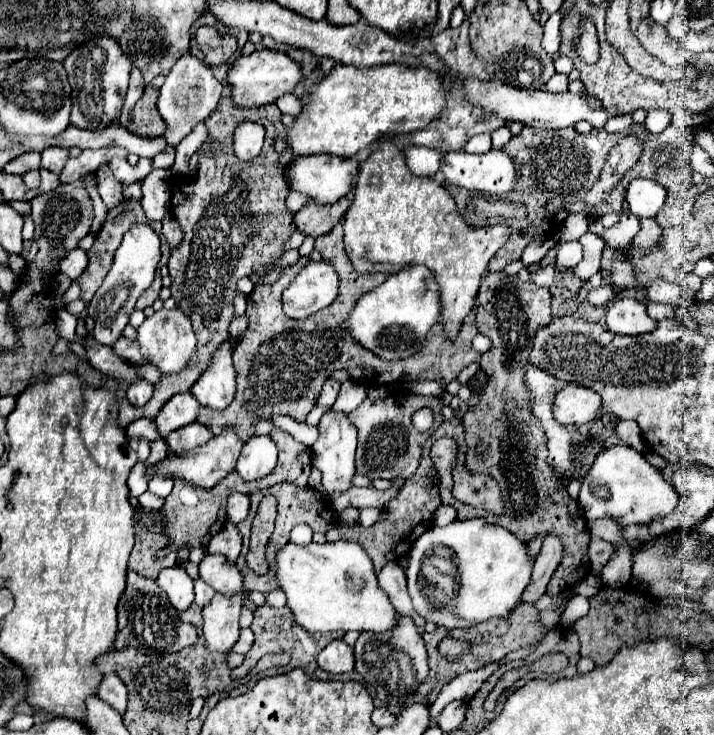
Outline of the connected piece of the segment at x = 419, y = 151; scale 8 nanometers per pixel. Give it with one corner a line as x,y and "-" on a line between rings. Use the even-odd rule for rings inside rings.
406,146
404,156
406,156
406,164
412,170
412,174
414,176
426,176
426,178
436,176
436,172
440,168
440,160
442,160
440,150
420,148
420,146

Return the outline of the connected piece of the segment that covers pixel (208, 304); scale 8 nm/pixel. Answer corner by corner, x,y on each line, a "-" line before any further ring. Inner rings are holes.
220,98
216,110
204,122
208,128
208,140
200,148
200,172
192,178
192,182
188,182
186,178
176,178
172,182
172,190
176,190
172,194
172,212
184,228
186,236
182,244
172,250
168,262
172,278
170,290
176,306
184,310
184,314
188,314
188,318
192,320
198,344
188,366
180,374
164,374
154,386
154,396
142,408
136,408
128,402
128,385
114,378
114,394
120,406
120,428
126,428
138,418
156,418
168,398
178,392
190,390
192,382
196,382
196,378
200,378
200,374
204,372
204,366
208,366
212,350
220,342
224,342
224,338
228,338
228,324
234,316
232,300
238,294
238,278
248,276
250,272
260,272
262,268
278,260
282,254
280,246
292,236
292,212
286,206
286,196
290,190
286,180
286,166
292,154
286,152
282,142
286,138
286,126
280,122
280,114
282,112
276,104
260,108
238,108
230,102
230,98
-
244,120
258,122
266,128
262,154
252,162
240,162
232,150
234,128
-
212,142
220,144
220,152
210,152

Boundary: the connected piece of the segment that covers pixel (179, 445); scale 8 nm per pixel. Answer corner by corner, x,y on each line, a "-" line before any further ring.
192,422
192,424
188,424
188,426
184,426
184,428
168,434
166,440
168,440
168,446
170,446
172,452
184,454
184,452
188,452
188,450
192,450
192,448
208,442
212,436
214,434
206,426
202,426
198,422

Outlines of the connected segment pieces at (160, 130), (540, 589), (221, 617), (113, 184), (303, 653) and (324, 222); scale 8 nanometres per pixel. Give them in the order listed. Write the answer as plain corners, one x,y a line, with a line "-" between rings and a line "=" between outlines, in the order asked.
160,74
150,84
146,84
142,98
130,110
128,130
132,134
140,134
144,138
164,136
164,122
160,122
160,116
156,110
156,98
162,84
164,84
164,76
=
546,536
544,538
544,544
542,544
542,550
536,558
536,564
532,568
532,578
530,578
530,584
528,588
524,590
524,596
520,596
520,604
526,604
526,602
536,602
544,592
546,592
546,586
550,582
550,576
552,572
556,570
558,562
562,558
562,544
560,544
560,538
556,536
=
216,594
212,598
212,602
204,608
204,640
208,650
212,652
230,652
232,646
238,642
240,636
240,626
238,626
238,618
240,618
240,608
242,608
242,598
224,598
222,594
=
102,164
102,166
96,170
96,178
98,178
98,192
100,192
102,200
104,200
104,204
106,204
108,208
118,206
118,204
124,200
124,196
122,196
122,182
118,182
118,180
112,176
108,164
=
262,606
254,610
254,622
252,622
252,632
256,636
254,646
250,648
250,652
244,656
244,662
232,672
232,676
236,680
240,680
240,676
246,676
256,662
264,656
264,654
274,654
274,652
290,652
292,654
292,668
302,668
308,676
318,676
318,664
316,664
316,656
318,652
332,640
342,638
344,632
328,632
328,634
310,634
306,632
302,626
296,624
294,614
290,608
272,608
272,606
=
348,196
344,202
336,202
336,206
316,206
316,202
310,200
300,212
294,214
296,230
312,238
328,234
342,220
350,202
352,196

